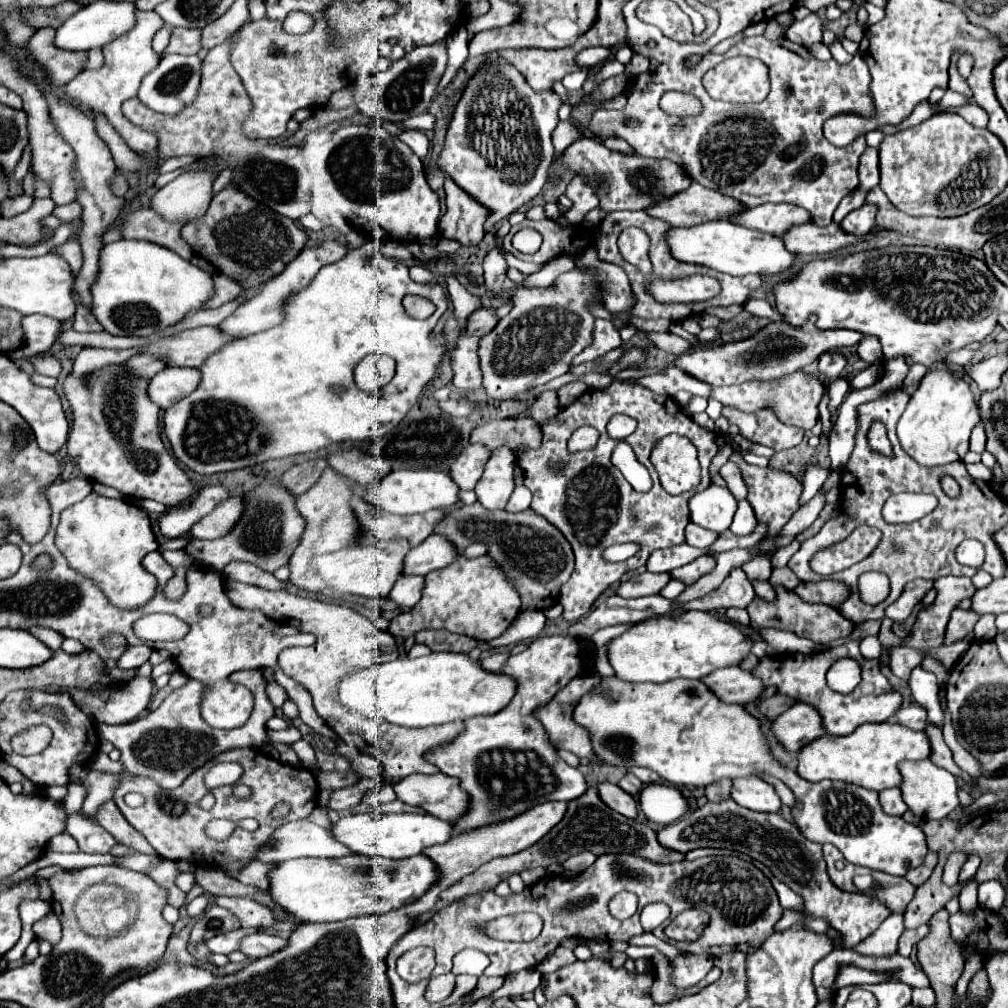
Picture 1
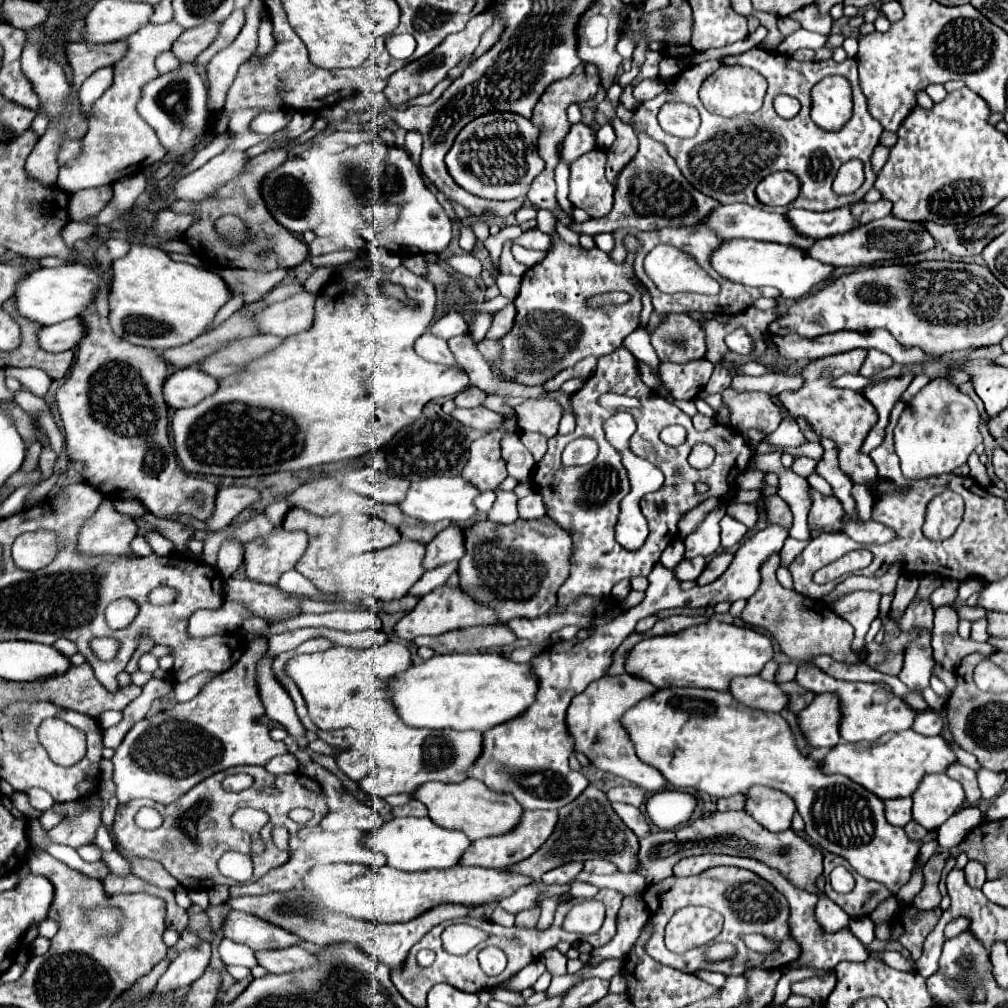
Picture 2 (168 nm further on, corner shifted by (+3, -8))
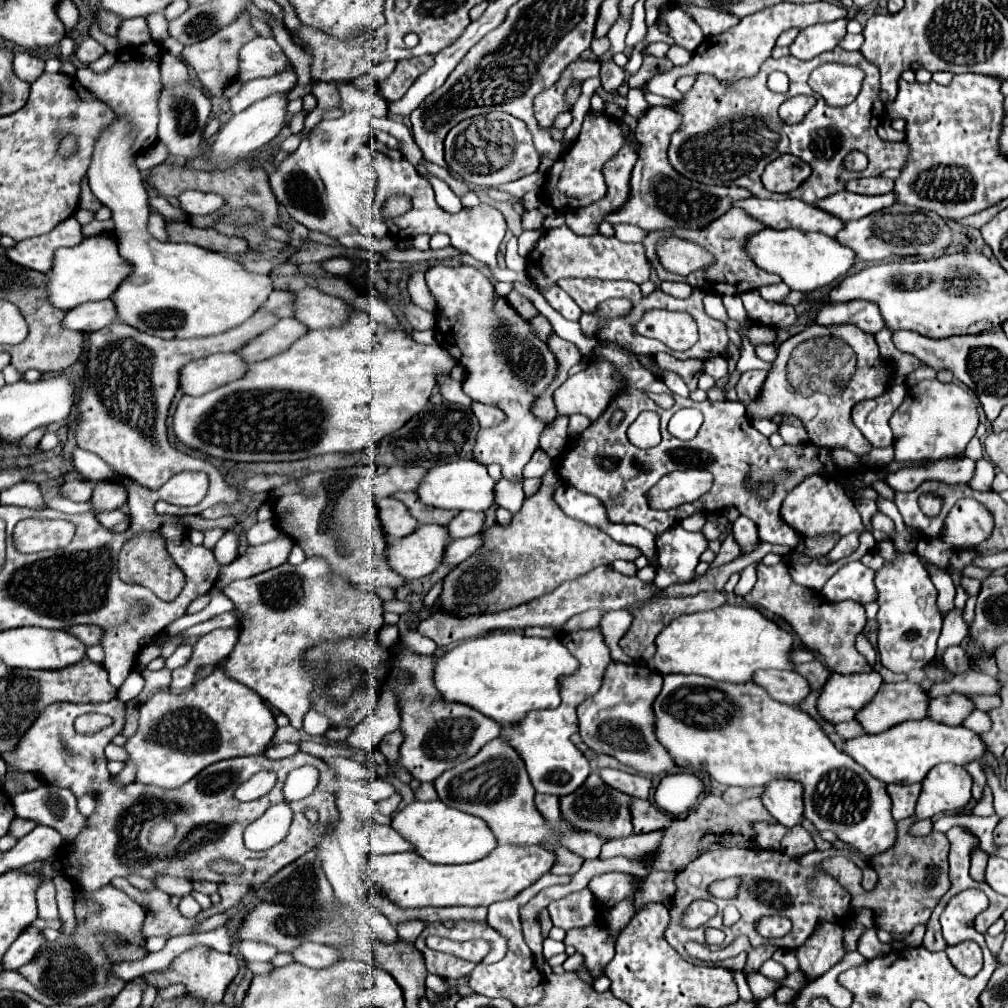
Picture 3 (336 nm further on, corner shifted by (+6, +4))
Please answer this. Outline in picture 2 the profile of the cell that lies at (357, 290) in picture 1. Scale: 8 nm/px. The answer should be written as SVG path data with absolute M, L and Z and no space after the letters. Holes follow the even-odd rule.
M402 264L384 274L352 268L340 270L338 276L318 294L316 318L310 330L288 336L274 352L254 360L242 372L220 380L218 392L204 398L200 404L176 410L172 416L172 434L182 468L192 474L262 476L280 470L294 472L328 462L352 460L380 450L404 426L418 420L426 402L454 396L468 386L468 376L460 368L428 362L414 352L414 342L426 332L426 328L445 340L466 332L467 326L461 314L452 312L432 325L434 314L434 286ZM380 280L402 284L406 288L406 296L416 300L418 306L410 308L396 298L378 294L376 284Z

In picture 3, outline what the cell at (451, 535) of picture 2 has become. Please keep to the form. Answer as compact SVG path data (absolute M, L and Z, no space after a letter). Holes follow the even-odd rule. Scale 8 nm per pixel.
M459 512L451 522L449 522L449 538L451 540L459 540L459 538L467 538L467 536L475 536L483 530L483 522L485 522L485 514L483 512Z

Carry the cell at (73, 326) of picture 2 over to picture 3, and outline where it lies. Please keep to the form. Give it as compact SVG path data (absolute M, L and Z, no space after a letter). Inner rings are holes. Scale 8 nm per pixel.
M103 300L103 302L79 304L77 308L65 312L61 326L67 330L77 330L77 332L95 332L99 328L109 326L115 320L117 320L117 312L113 302Z

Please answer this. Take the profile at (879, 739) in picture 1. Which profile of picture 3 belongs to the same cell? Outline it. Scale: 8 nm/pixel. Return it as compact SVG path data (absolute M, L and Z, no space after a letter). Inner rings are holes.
M925 718L901 722L899 726L893 726L881 734L865 734L845 740L843 752L853 756L857 764L861 764L865 770L871 772L871 776L875 776L885 784L889 782L913 784L921 782L925 774L941 762L963 766L971 760L979 760L981 754L985 752L985 744L981 742L979 734L967 730L965 726L947 726Z

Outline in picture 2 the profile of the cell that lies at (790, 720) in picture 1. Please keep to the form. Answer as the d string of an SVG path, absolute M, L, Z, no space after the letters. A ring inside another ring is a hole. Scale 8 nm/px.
M824 692L818 694L814 702L798 714L802 732L814 748L836 746L840 742L840 708L840 696L836 692Z

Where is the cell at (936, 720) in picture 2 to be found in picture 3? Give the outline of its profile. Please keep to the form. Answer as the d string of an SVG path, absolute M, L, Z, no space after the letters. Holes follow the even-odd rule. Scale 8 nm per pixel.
M949 694L949 696L937 696L929 702L927 718L945 722L945 724L961 724L963 718L967 718L973 710L973 702L963 694Z

